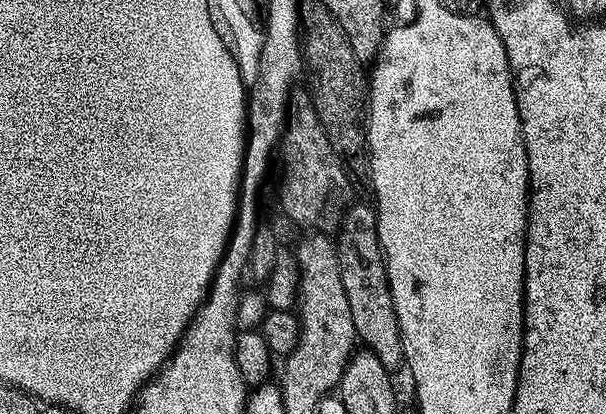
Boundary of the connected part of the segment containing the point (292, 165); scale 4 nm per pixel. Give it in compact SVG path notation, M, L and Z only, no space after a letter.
M293 93L290 98L290 109L287 111L287 121L284 124L283 134L281 134L278 143L278 158L280 154L280 206L284 209L284 214L292 222L297 222L300 226L308 226L304 228L311 228L316 232L332 232L339 227L344 218L344 214L347 213L350 207L350 199L348 197L354 193L354 187L349 182L346 172L342 168L342 164L338 160L338 156L334 156L334 148L330 148L330 140L326 140L326 132L320 127L320 121L316 115L316 110L312 107L311 97L307 93L298 94Z

